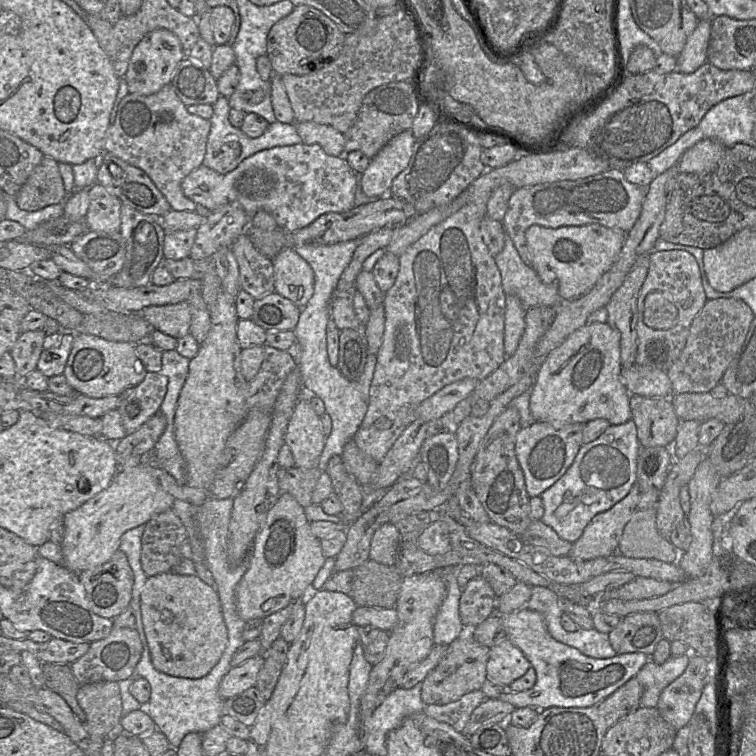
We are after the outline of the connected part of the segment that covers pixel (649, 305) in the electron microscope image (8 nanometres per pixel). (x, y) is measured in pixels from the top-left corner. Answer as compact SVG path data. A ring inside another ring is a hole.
M653 291L645 298L644 321L656 330L672 328L678 319L678 309L661 291Z

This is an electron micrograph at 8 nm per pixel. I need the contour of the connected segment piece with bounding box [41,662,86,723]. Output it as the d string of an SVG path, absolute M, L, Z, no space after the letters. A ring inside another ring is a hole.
M43 662L41 670L44 678L44 686L60 695L67 702L77 718L84 723L86 715L76 699L80 684L74 677L70 664Z

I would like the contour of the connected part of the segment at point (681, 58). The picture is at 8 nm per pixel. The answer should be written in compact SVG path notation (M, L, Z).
M699 20L696 28L688 37L677 58L677 71L685 74L695 72L708 62L708 45L712 29L712 20Z

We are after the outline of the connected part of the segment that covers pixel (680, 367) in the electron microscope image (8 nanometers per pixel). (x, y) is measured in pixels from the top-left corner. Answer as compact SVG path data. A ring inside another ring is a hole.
M707 299L692 321L685 348L666 372L673 395L710 393L720 383L724 372L739 352L754 317L751 308L741 299Z

